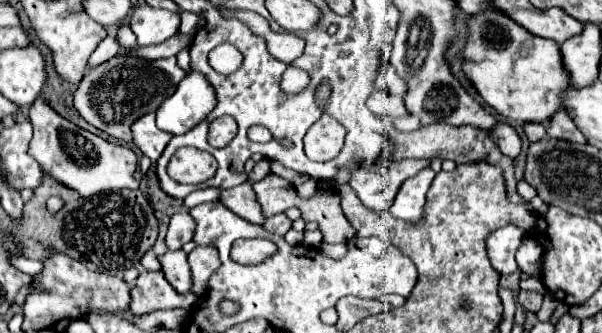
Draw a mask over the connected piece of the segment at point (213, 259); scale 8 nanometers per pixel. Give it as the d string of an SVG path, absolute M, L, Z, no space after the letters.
M196 246L188 254L188 262L192 268L192 280L194 280L192 294L202 296L210 276L220 268L218 252L216 252L216 248L210 248L210 246Z

